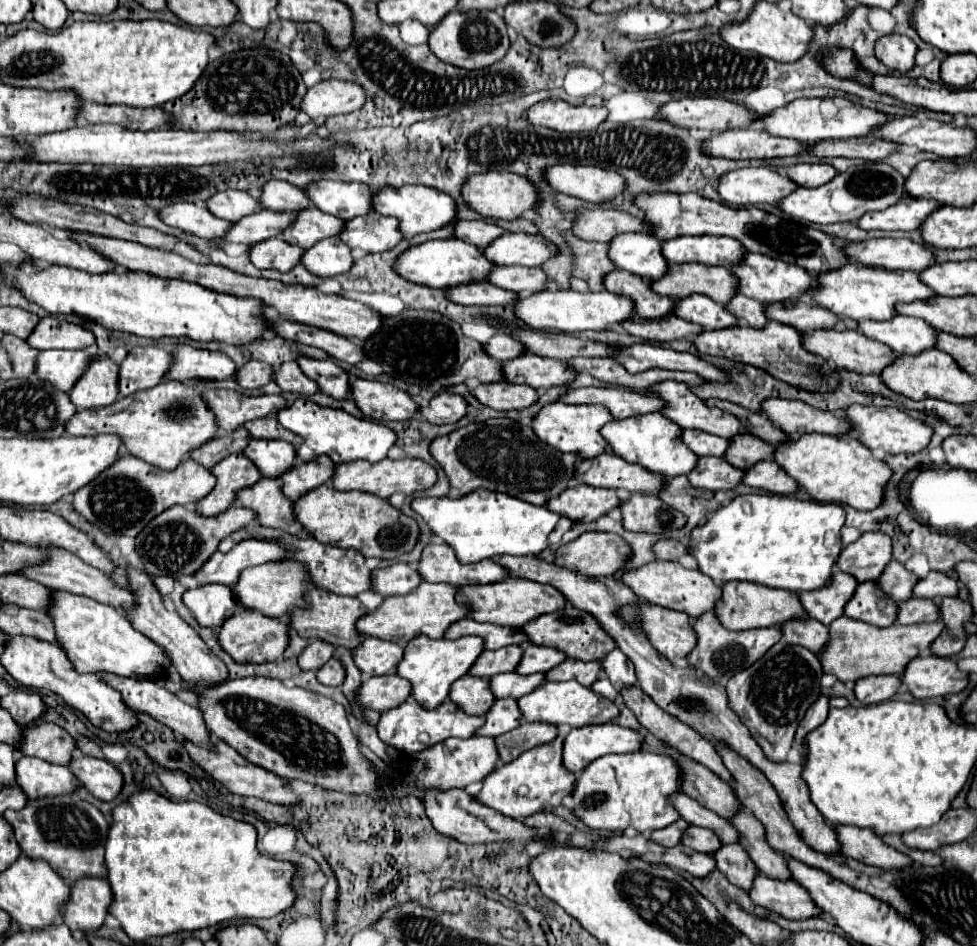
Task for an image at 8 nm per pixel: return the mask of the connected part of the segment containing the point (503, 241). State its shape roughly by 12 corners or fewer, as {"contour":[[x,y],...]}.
{"contour":[[505,233],[483,255],[495,265],[539,267],[555,255],[541,235]]}

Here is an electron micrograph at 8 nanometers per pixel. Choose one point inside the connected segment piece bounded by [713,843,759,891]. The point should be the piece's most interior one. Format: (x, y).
(732, 860)

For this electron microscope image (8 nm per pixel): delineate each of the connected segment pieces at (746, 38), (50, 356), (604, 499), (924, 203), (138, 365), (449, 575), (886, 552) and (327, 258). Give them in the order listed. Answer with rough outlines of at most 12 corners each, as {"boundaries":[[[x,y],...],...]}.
{"boundaries":[[[769,1],[719,29],[735,49],[791,63],[811,25]],[[41,351],[37,375],[71,391],[97,355]],[[581,483],[551,499],[547,507],[589,523],[623,501],[613,489]],[[905,199],[885,211],[869,211],[859,229],[913,231],[939,205]],[[133,347],[119,397],[157,385],[173,365],[163,347]],[[449,545],[425,547],[419,575],[455,587],[509,579],[497,561],[465,565]],[[863,533],[837,567],[859,583],[879,579],[891,561],[891,537]],[[339,237],[305,249],[301,265],[317,277],[333,277],[353,265]]]}

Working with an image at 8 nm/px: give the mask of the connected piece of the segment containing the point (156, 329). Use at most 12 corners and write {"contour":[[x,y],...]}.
{"contour":[[3,267],[51,315],[239,347],[261,299],[137,271]]}

